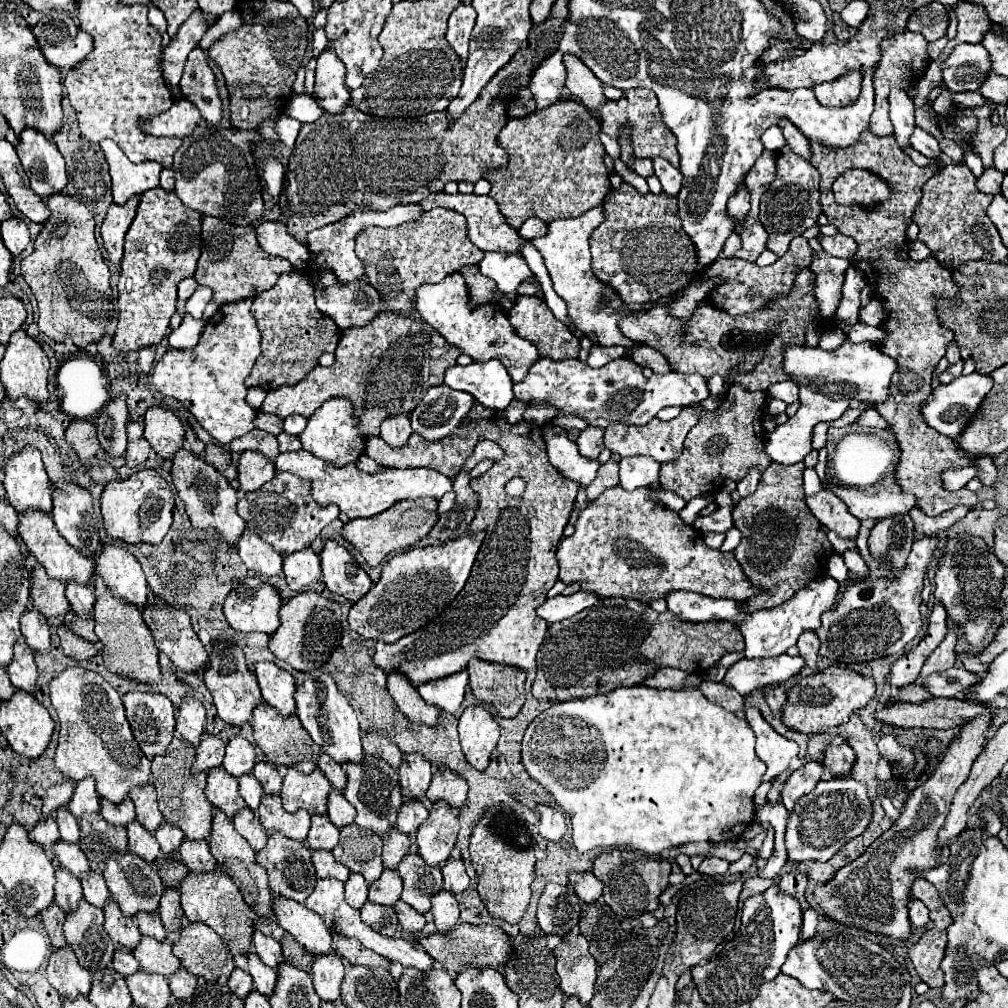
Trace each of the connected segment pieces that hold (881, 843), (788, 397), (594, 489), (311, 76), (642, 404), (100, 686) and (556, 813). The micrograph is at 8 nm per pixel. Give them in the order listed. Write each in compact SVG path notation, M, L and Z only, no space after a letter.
M987 703L987 709L983 713L971 721L965 721L961 725L961 731L951 739L947 753L929 775L929 779L913 789L897 825L885 831L859 859L839 869L831 883L819 885L815 889L815 901L827 917L833 917L843 925L853 925L865 931L883 933L893 939L907 941L911 935L907 901L911 899L911 881L917 879L909 875L909 867L919 871L935 867L935 861L939 857L939 851L935 851L937 833L945 823L957 787L967 779L971 761L975 761L979 749L983 749L987 743L987 729L991 727L995 715L997 707L993 703Z
M791 381L775 383L768 387L770 397L785 401L785 403L795 403L797 401L797 385Z
M609 459L607 463L603 463L597 471L597 477L593 479L593 483L585 489L589 501L595 501L595 497L599 497L599 493L603 493L605 489L613 487L619 483L619 465L617 461Z
M311 59L305 67L305 89L307 93L312 95L314 93L314 84L315 84L315 59Z
M627 357L615 359L601 369L593 369L579 359L563 359L563 361L537 359L529 367L527 377L513 385L513 391L519 401L525 401L529 405L549 403L557 407L559 413L581 415L589 425L599 425L599 427L607 427L609 423L615 421L647 425L663 407L669 405L689 407L709 397L707 379L701 375L693 375L691 381L689 375L671 371L667 375L651 375L649 379L645 379L639 365L635 365Z
M67 667L49 681L49 697L59 715L59 745L55 767L73 781L95 777L99 797L119 803L133 785L145 785L151 777L151 761L143 755L129 729L121 695L89 669Z
M539 805L537 807L541 821L539 821L539 835L547 841L559 841L567 829L565 817L559 807L549 807L549 805Z

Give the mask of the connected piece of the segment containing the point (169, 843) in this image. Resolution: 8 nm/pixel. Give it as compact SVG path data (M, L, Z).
M161 823L159 829L155 831L155 839L161 845L163 853L173 853L179 849L181 841L183 841L183 831L171 823Z

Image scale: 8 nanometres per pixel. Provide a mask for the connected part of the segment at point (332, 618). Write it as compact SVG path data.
M303 591L283 603L281 611L281 625L271 635L269 649L277 659L287 661L293 669L311 673L327 663L331 653L341 641L341 607L337 601L327 599L315 591Z

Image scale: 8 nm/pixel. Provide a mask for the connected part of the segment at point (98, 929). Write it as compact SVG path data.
M81 899L79 907L75 911L71 911L71 913L67 913L67 921L63 923L63 933L65 933L67 943L73 947L79 963L89 971L99 969L103 965L111 965L111 957L113 957L113 951L115 951L115 943L105 933L103 921L105 921L103 919L103 909L87 905L87 901Z

